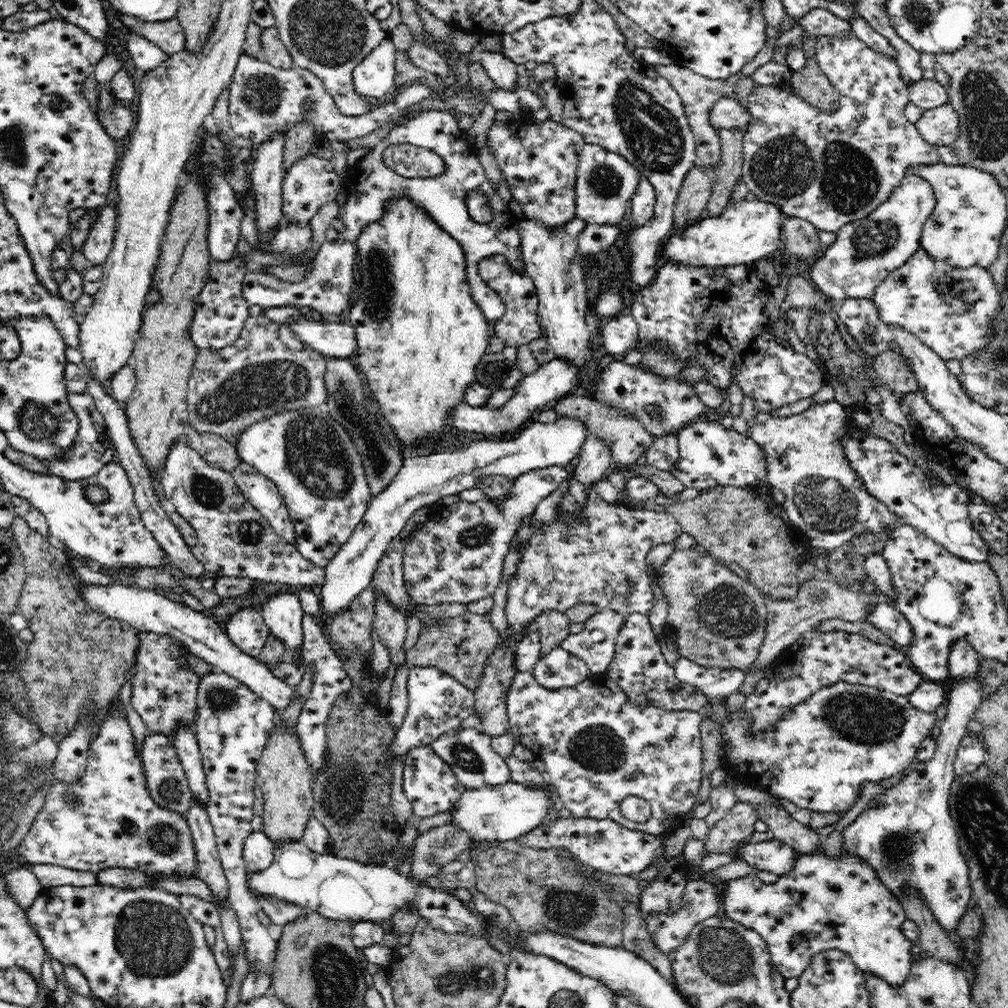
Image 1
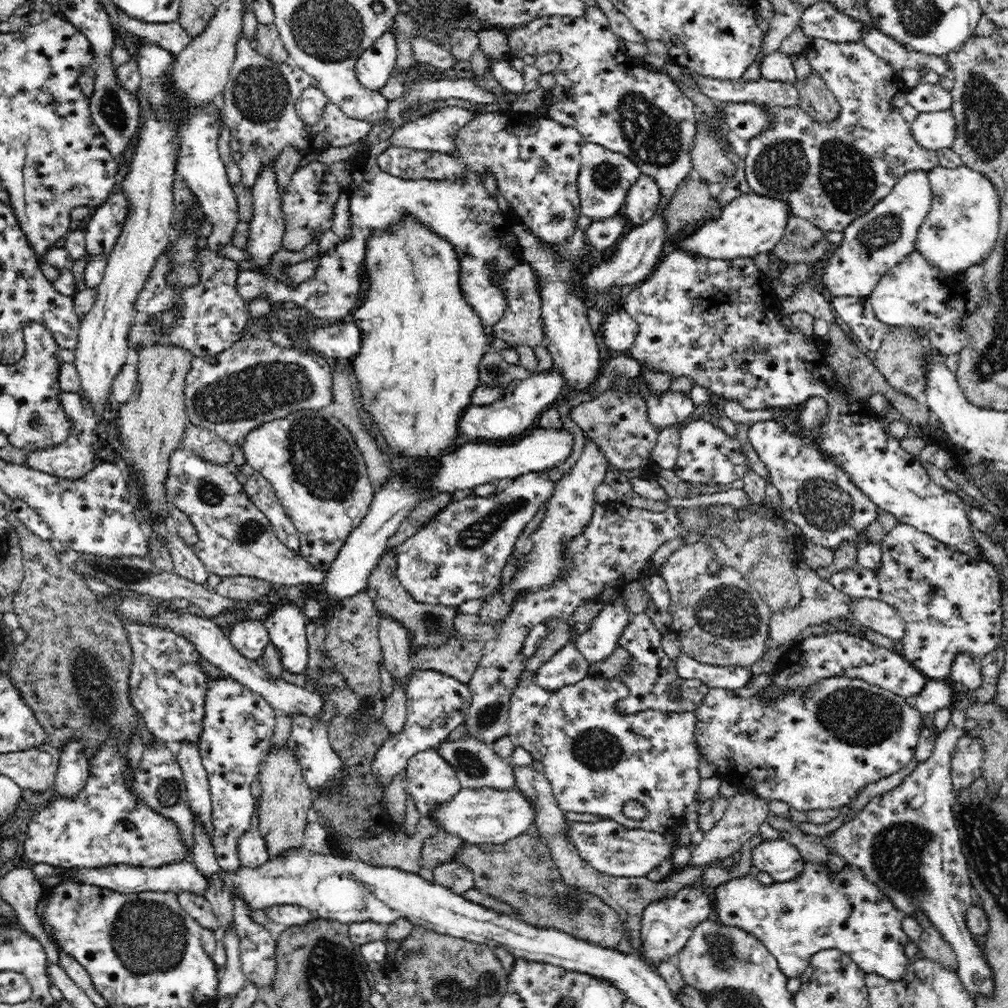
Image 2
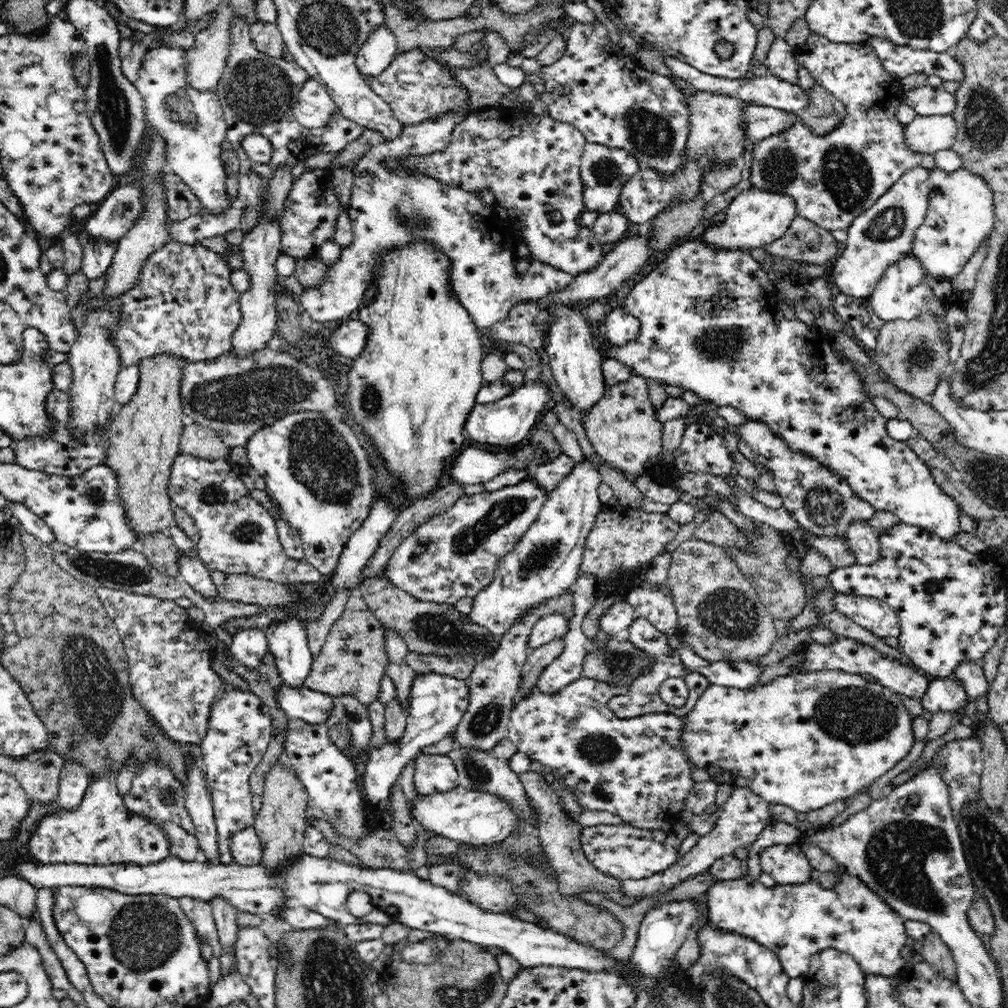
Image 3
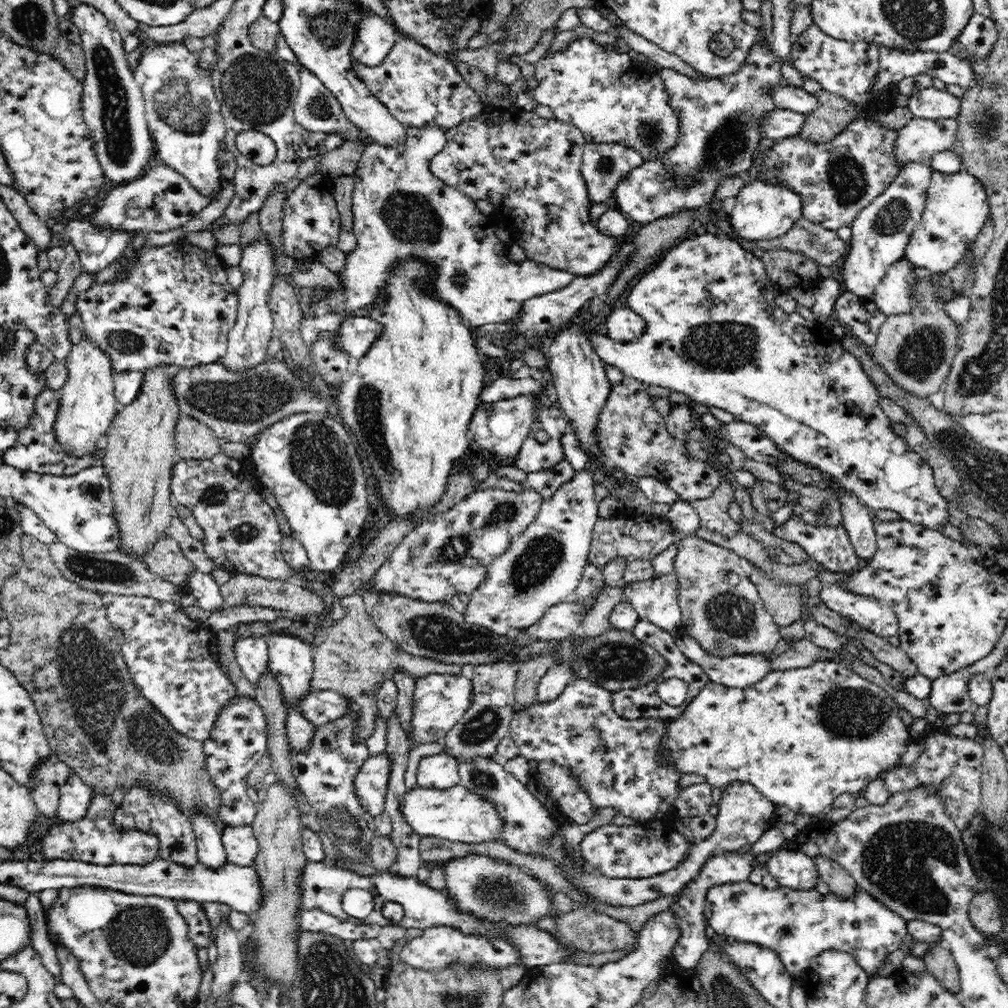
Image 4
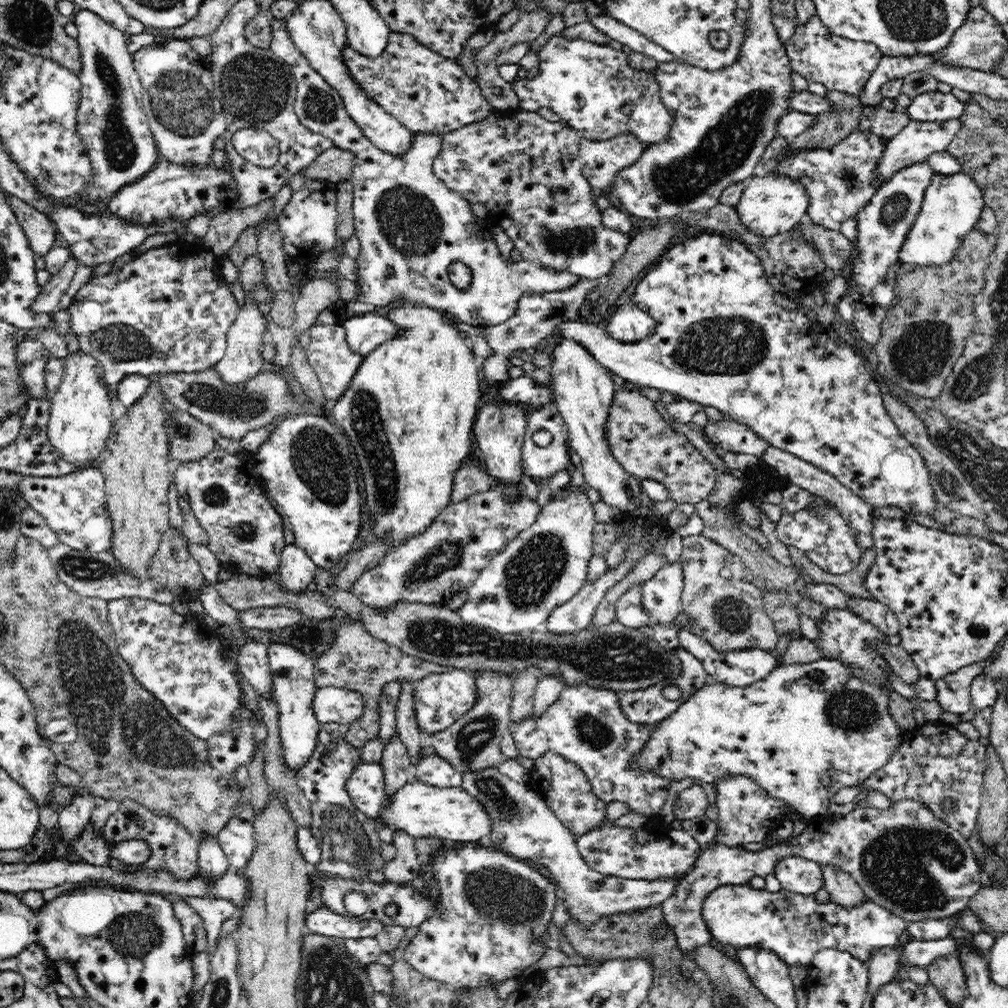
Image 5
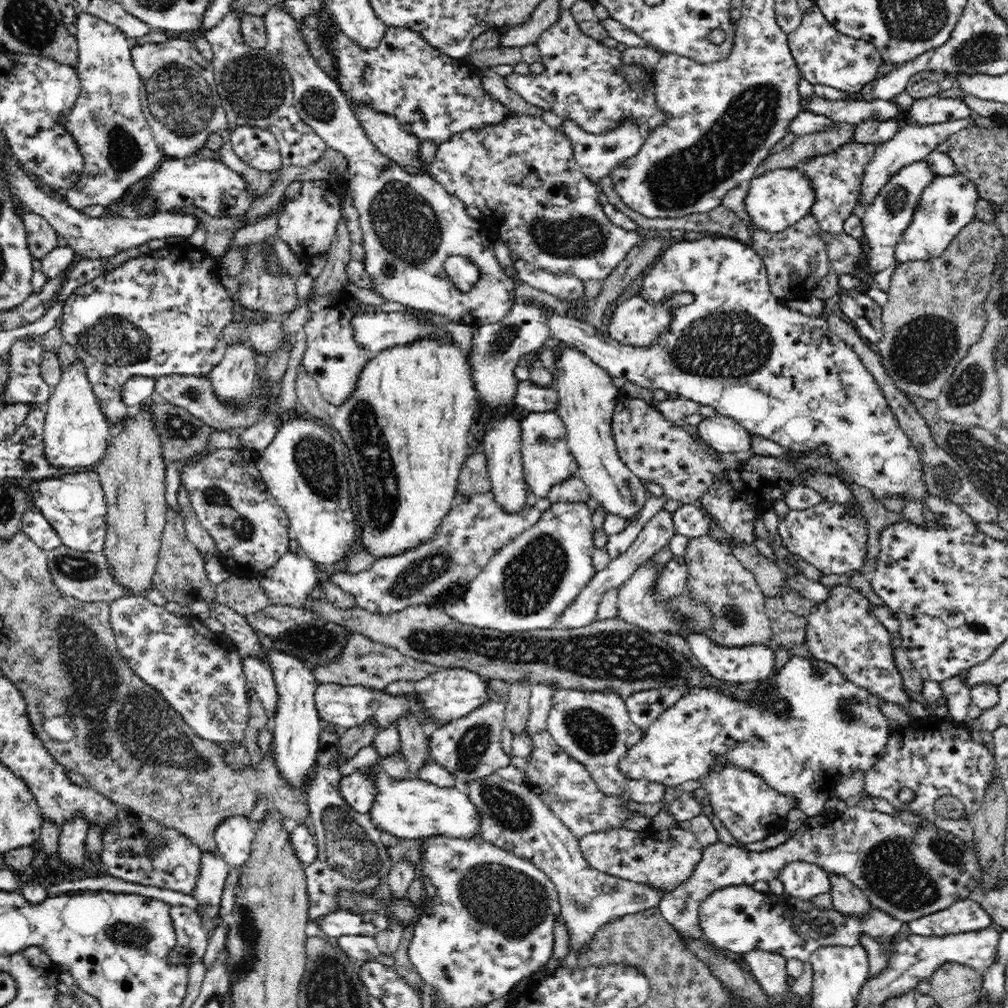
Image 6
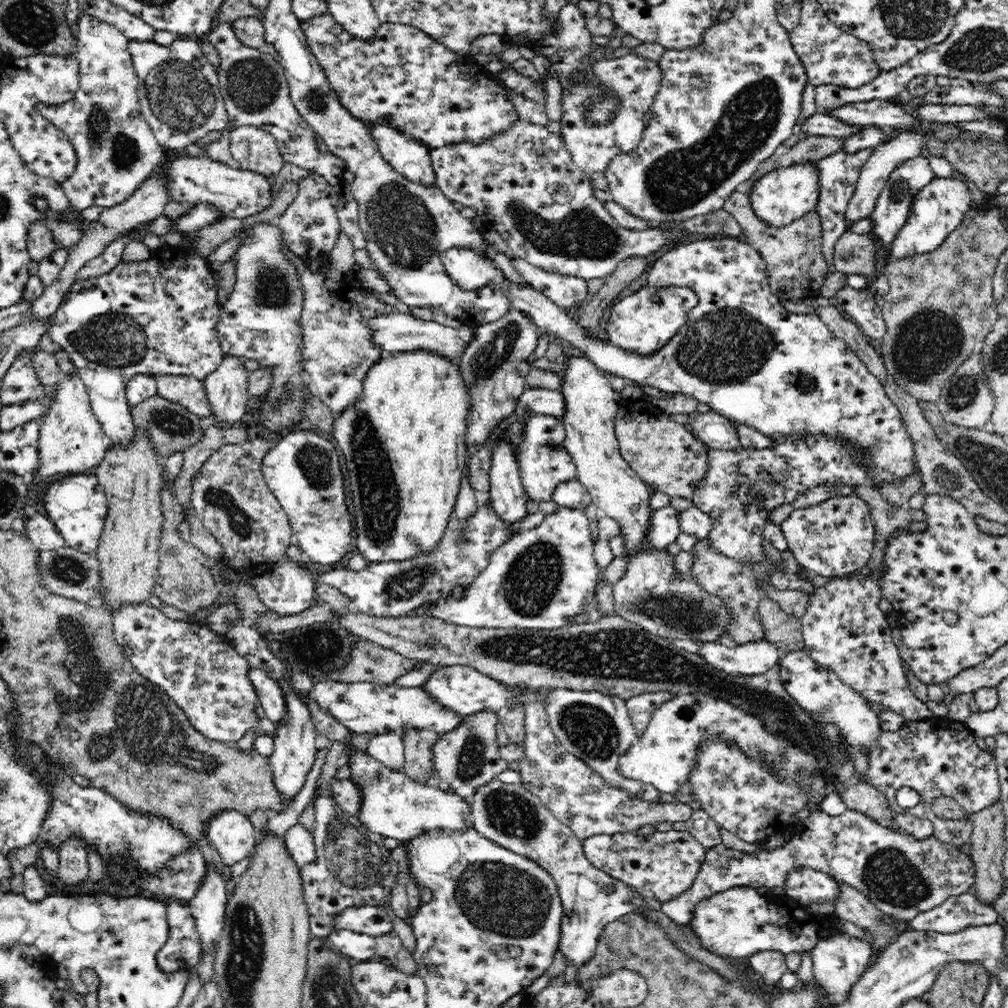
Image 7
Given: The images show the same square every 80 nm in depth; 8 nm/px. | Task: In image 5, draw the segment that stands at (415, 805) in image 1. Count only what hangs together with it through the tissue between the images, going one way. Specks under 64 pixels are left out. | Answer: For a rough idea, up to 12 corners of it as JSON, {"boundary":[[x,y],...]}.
{"boundary":[[425,755],[412,777],[438,788],[460,787],[448,760]]}

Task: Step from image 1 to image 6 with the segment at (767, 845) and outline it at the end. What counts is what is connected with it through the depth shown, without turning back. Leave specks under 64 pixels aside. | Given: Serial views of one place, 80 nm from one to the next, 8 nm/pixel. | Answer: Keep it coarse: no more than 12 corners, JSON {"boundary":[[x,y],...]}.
{"boundary":[[814,864],[785,866],[786,894],[805,902],[831,890],[830,875]]}

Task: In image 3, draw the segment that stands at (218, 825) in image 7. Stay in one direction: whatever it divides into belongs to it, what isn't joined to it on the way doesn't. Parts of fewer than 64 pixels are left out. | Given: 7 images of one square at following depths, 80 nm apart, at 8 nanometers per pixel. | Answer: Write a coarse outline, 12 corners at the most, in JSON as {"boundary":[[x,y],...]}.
{"boundary":[[253,826],[234,832],[228,848],[237,864],[261,864]]}

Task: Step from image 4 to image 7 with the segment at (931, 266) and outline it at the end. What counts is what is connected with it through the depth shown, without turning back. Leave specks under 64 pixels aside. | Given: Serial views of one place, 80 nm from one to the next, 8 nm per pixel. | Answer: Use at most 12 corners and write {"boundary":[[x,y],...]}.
{"boundary":[[935,176],[914,196],[891,258],[932,252],[960,226],[972,196]]}

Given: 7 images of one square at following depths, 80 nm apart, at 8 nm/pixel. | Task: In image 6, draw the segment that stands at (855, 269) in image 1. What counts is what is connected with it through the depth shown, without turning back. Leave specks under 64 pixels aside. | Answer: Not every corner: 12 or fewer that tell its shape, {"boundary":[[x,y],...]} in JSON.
{"boundary":[[904,165],[861,212],[868,276],[897,263],[908,228],[935,172]]}

